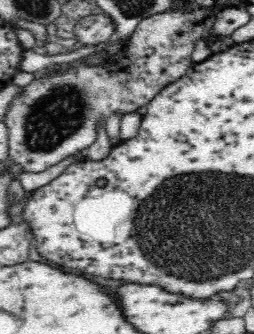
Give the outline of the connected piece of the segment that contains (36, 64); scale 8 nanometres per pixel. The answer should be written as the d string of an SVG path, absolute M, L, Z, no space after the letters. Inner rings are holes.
M84 46L80 50L72 50L72 52L66 52L66 54L54 54L54 56L42 56L42 54L36 54L32 48L30 50L24 50L22 52L22 62L20 62L20 68L28 74L36 74L36 72L46 72L48 68L56 66L56 64L72 64L92 52L96 52L98 48L102 46Z

